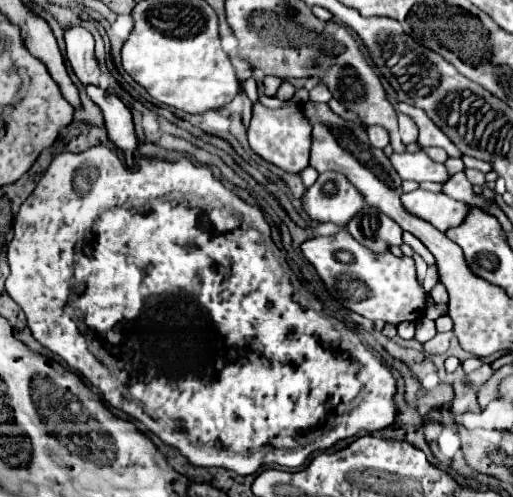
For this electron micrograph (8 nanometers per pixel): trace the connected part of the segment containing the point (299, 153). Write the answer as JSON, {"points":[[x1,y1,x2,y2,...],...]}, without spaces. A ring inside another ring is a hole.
{"points":[[245,81,245,91,253,103,253,119,249,125,249,145,251,149,265,161,281,167,287,173,299,173,309,165,309,149,311,149,311,125,303,121,299,115,299,107,283,107,283,109,267,109,259,103,255,81]]}

